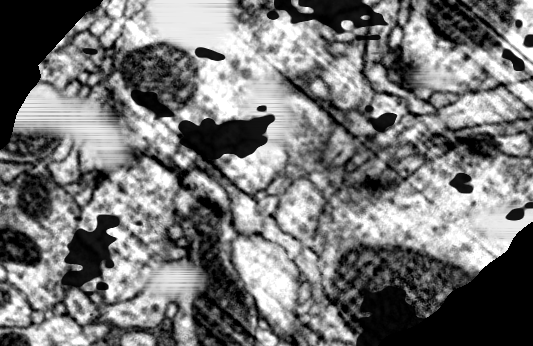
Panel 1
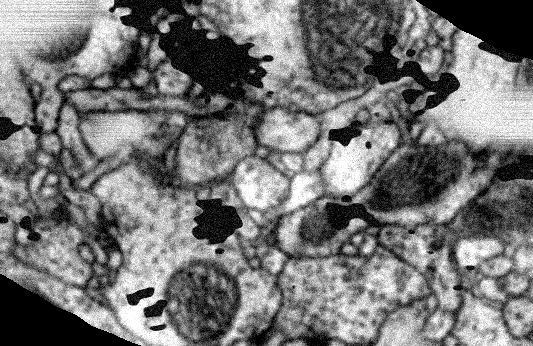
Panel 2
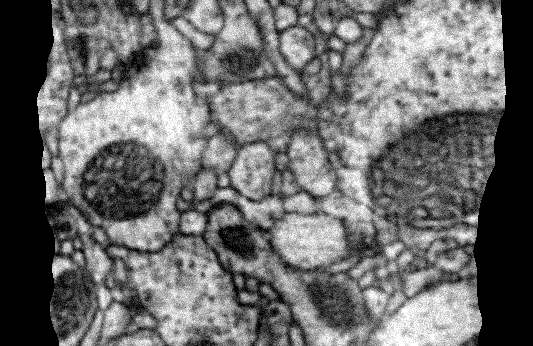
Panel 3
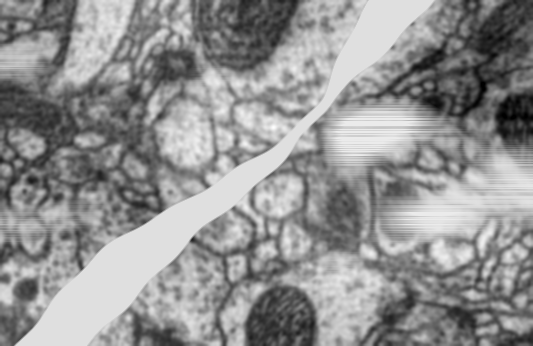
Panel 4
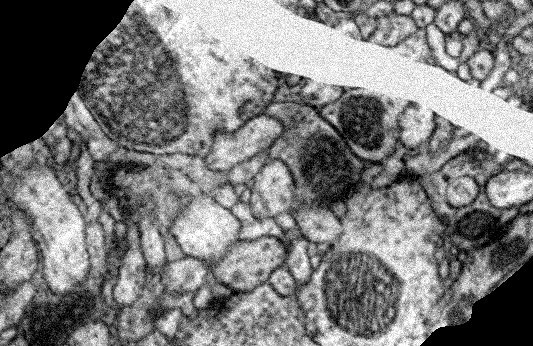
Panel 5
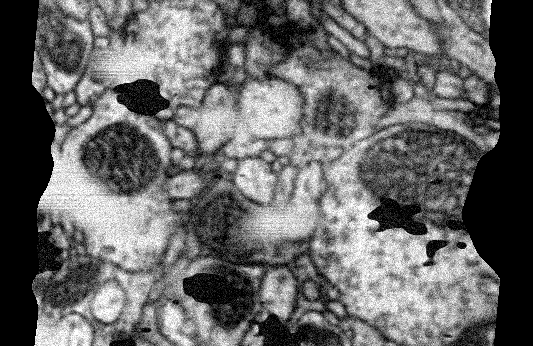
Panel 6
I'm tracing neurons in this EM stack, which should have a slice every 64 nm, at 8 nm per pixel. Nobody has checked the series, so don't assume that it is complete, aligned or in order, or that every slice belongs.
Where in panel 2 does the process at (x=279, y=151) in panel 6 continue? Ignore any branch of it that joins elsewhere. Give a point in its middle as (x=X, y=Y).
(x=314, y=159)

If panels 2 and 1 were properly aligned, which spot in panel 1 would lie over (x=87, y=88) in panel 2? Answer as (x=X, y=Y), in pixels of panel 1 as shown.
(x=396, y=23)

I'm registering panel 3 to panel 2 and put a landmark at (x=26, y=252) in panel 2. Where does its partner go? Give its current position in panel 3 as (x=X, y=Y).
(x=78, y=5)

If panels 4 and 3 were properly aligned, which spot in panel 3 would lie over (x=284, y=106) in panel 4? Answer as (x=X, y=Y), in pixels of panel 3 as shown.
(x=328, y=146)

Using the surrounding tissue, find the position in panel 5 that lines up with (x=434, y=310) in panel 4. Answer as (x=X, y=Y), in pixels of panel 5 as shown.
(x=449, y=169)

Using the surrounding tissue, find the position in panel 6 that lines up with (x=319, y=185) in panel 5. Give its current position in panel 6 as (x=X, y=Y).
(x=220, y=210)

